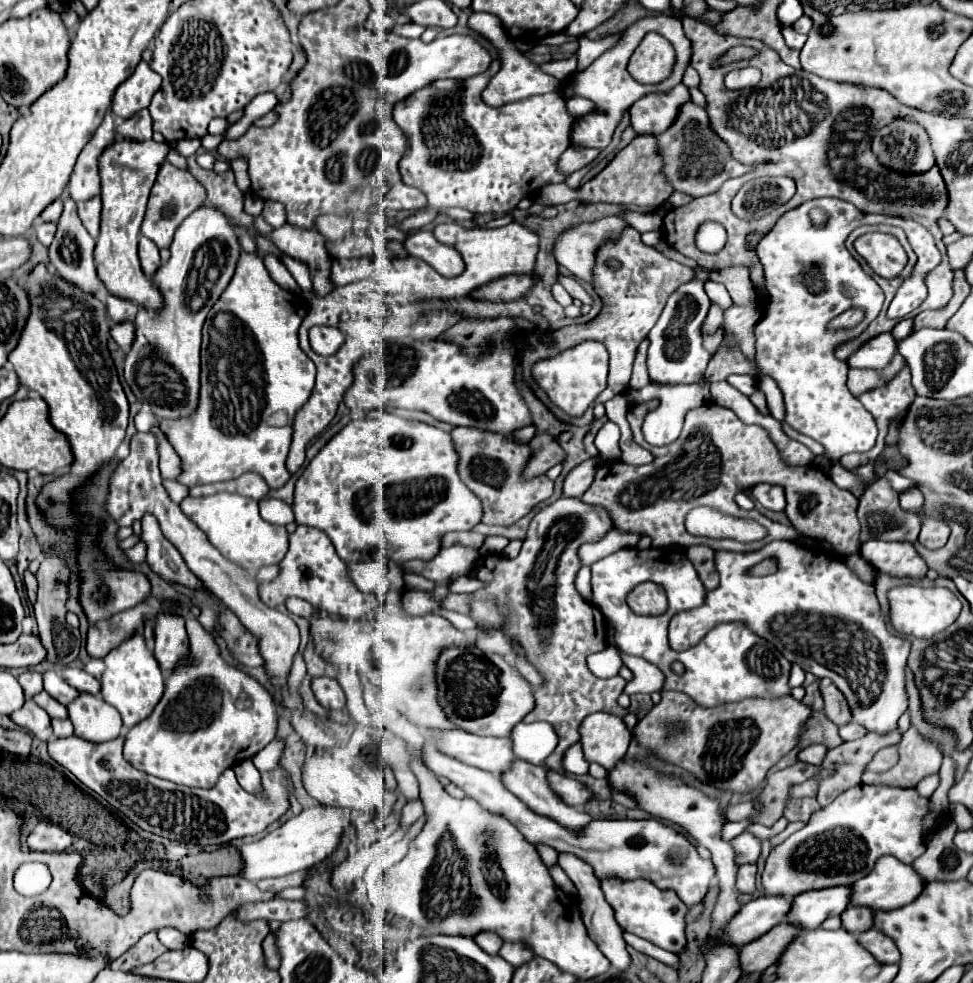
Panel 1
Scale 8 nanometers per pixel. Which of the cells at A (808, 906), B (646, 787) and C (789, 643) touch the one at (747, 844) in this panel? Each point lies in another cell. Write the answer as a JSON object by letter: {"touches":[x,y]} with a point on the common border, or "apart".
{"A":"apart","B":{"touches":[733,853]},"C":"apart"}

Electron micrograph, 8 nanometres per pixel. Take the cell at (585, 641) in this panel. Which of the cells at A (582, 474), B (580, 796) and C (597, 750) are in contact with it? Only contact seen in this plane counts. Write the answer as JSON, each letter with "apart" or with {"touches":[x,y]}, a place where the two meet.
{"A":{"touches":[571,497]},"B":{"touches":[554,770]},"C":{"touches":[592,713]}}

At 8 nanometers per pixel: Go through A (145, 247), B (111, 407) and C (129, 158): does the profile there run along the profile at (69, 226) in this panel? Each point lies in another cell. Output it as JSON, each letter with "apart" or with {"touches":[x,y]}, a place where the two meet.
{"A":"apart","B":{"touches":[75,288]},"C":{"touches":[96,269]}}

